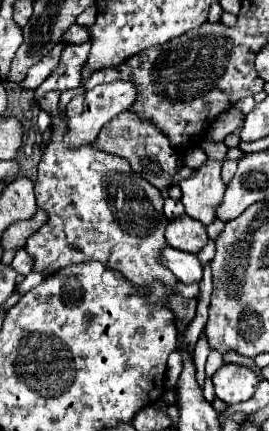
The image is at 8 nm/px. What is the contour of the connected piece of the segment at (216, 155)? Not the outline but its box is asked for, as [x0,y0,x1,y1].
[179,142,227,226]

